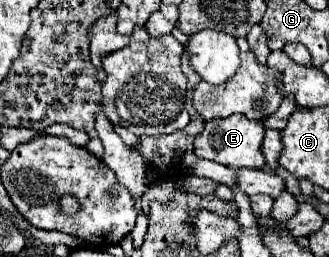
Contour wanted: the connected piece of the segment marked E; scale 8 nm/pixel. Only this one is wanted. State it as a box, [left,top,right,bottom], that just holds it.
[194,114,264,168]

